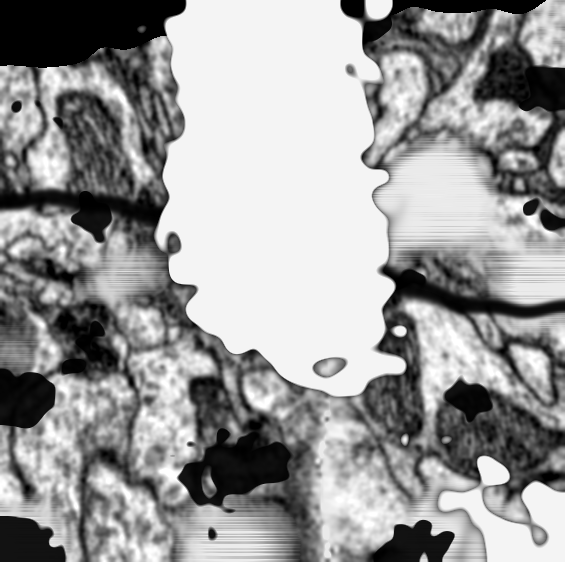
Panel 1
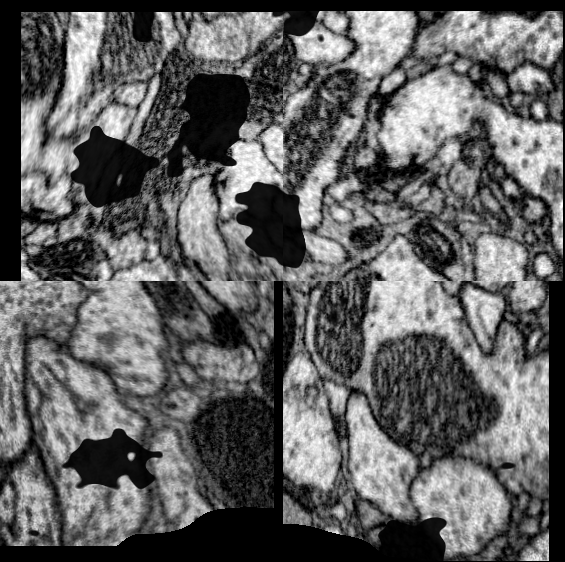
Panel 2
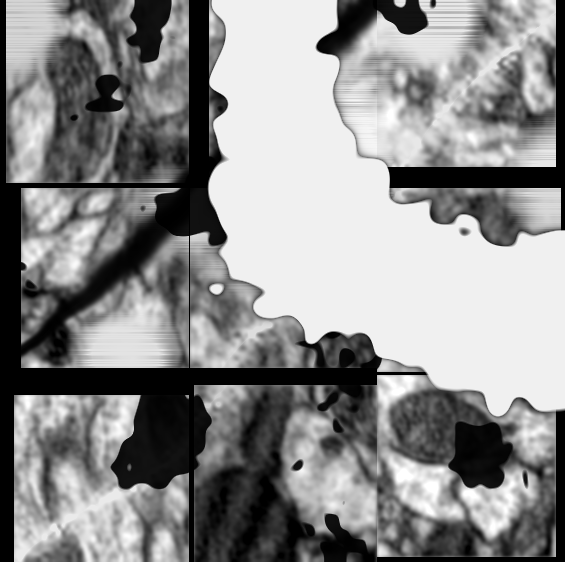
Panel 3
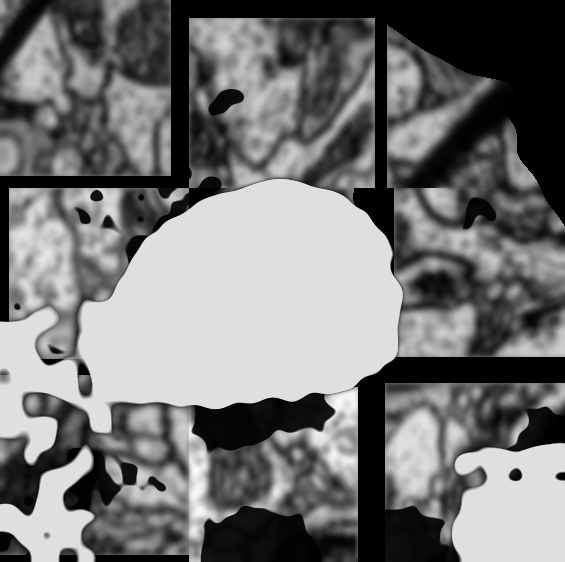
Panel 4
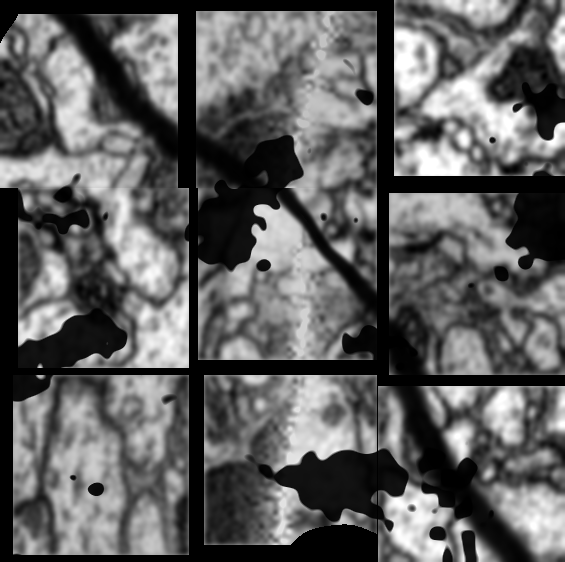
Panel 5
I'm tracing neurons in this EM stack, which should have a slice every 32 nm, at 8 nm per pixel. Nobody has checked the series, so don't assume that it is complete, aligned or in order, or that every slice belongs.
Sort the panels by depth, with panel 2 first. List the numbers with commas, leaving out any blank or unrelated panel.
2, 1, 3, 5, 4

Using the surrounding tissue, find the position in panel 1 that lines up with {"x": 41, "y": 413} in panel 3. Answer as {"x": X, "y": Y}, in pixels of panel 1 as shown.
{"x": 82, "y": 404}

